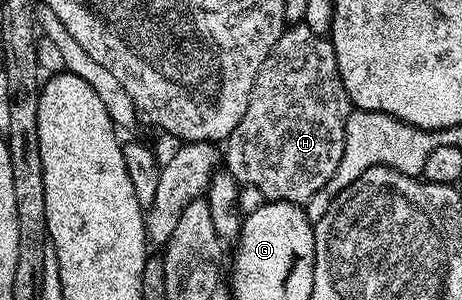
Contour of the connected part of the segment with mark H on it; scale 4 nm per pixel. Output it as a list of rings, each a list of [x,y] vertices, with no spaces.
[[[305,25],[289,26],[282,33],[282,37],[278,37],[274,49],[270,49],[266,61],[262,61],[262,69],[258,69],[258,77],[254,77],[254,85],[250,89],[246,113],[242,113],[242,121],[238,121],[234,133],[228,135],[226,140],[228,148],[225,146],[222,151],[226,170],[236,178],[237,183],[257,188],[264,195],[265,200],[278,203],[295,203],[297,205],[307,204],[308,200],[314,197],[314,193],[318,193],[318,189],[325,187],[330,181],[330,177],[334,177],[334,173],[338,169],[338,161],[342,161],[344,130],[346,129],[349,110],[348,94],[340,80],[340,70],[338,69],[338,61],[334,57],[331,38],[311,32]]]

